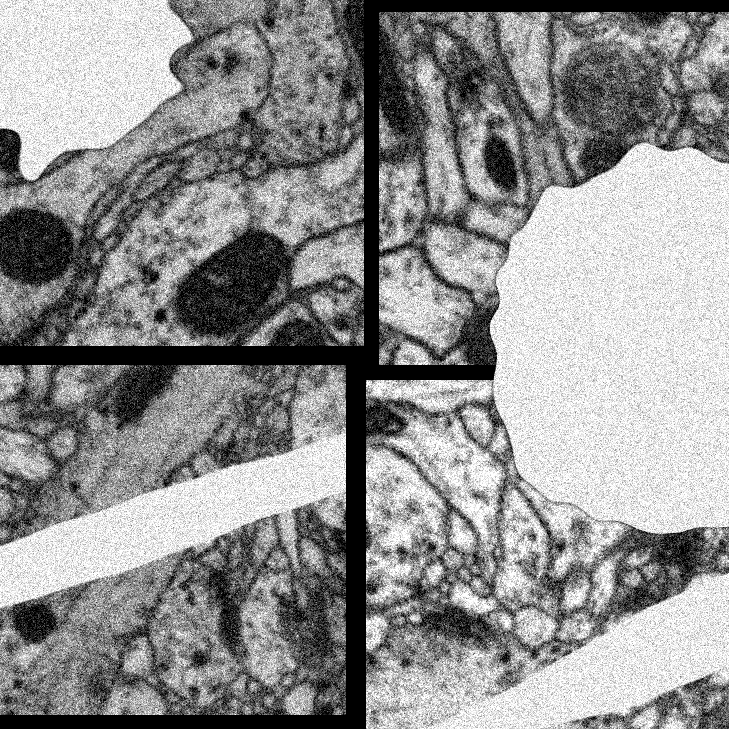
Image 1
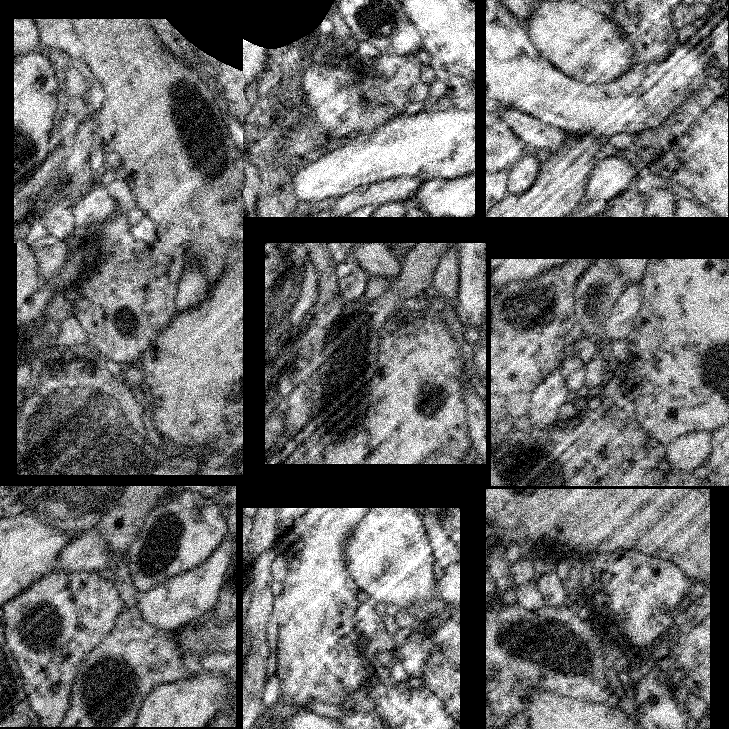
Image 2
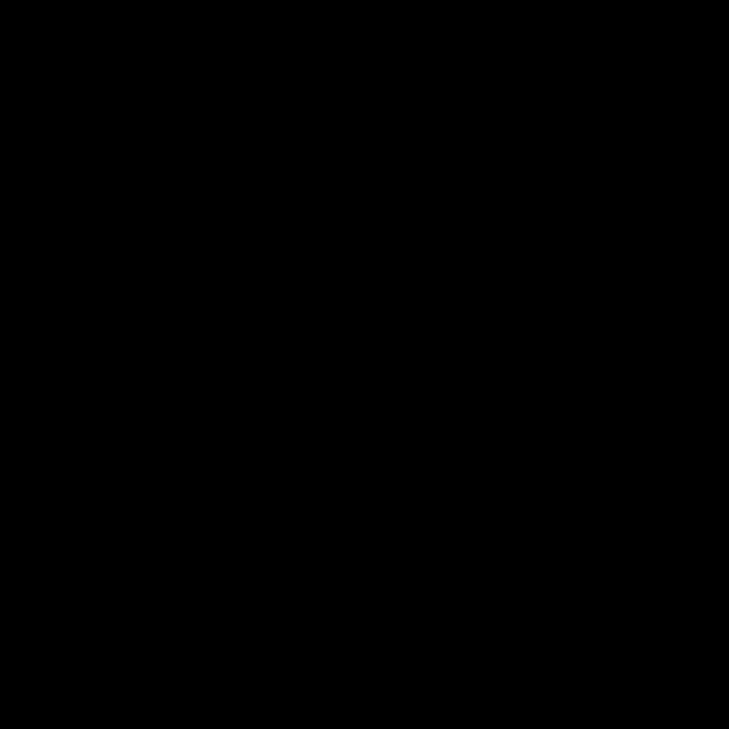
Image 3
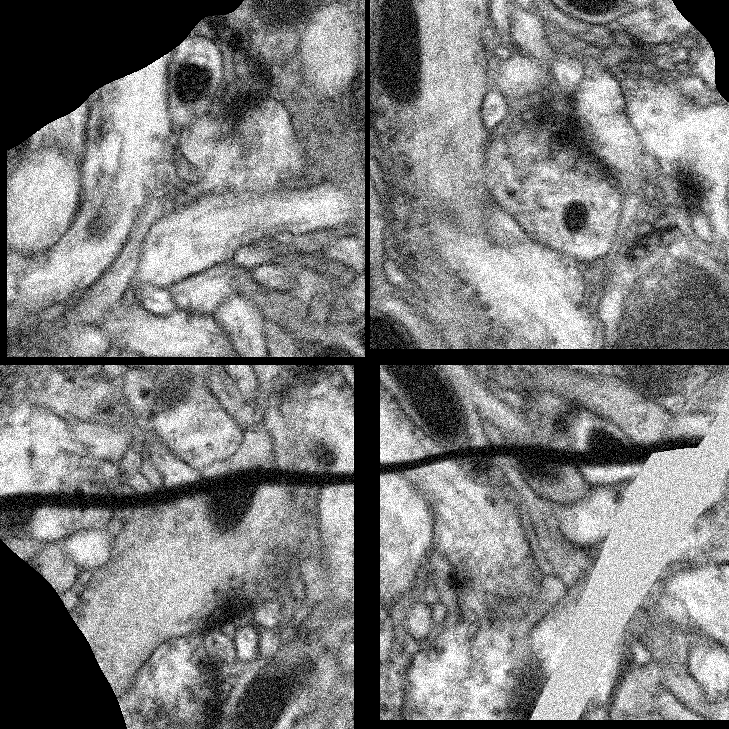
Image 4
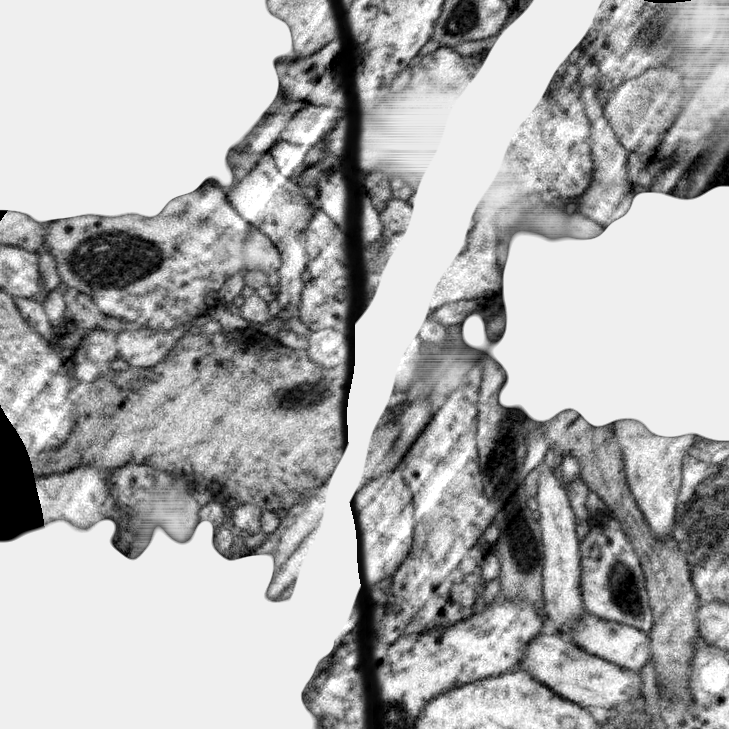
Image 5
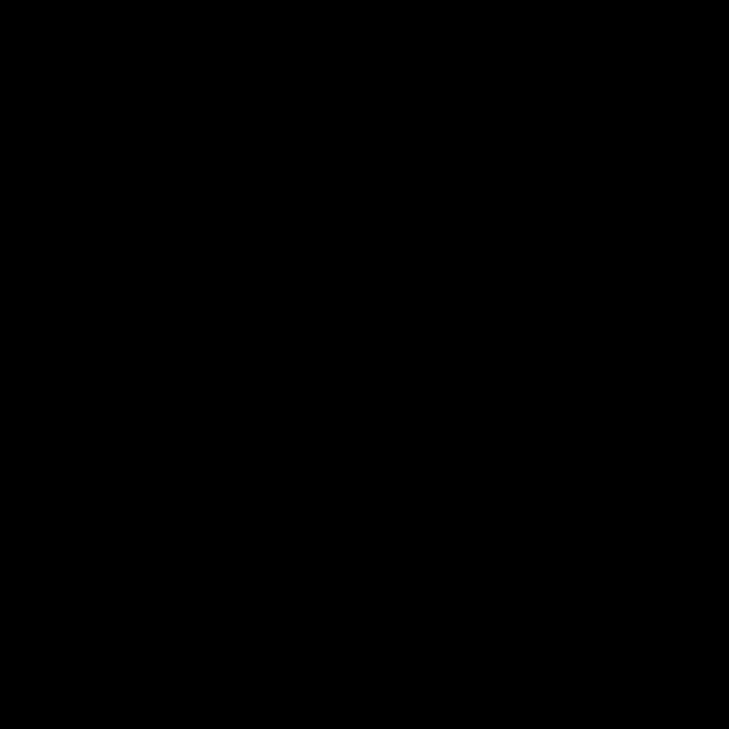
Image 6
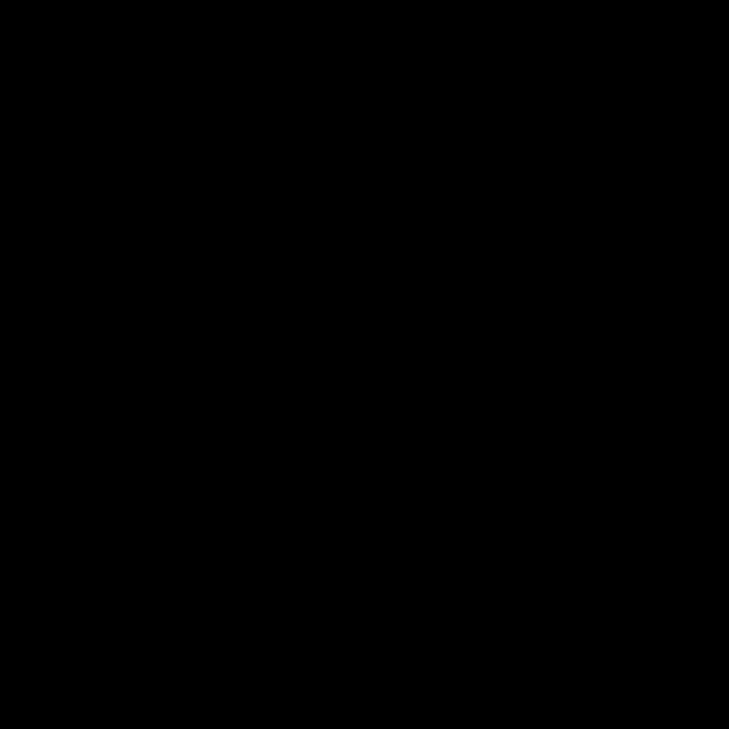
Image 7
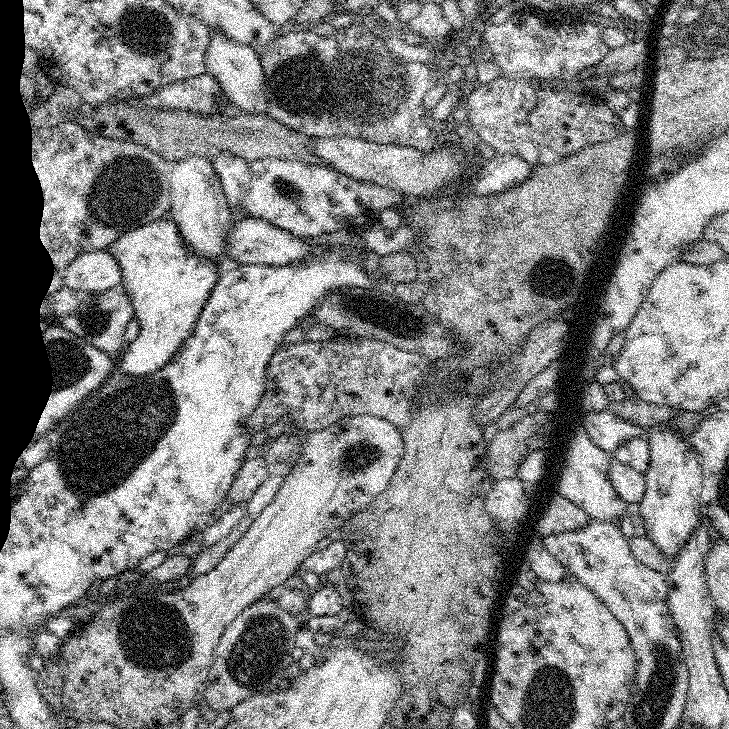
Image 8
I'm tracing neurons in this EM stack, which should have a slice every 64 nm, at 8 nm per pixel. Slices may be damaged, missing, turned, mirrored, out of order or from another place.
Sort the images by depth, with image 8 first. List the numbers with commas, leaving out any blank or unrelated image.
8, 1, 5, 4, 2

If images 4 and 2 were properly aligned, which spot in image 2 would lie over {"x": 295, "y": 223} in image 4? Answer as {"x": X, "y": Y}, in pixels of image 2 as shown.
{"x": 345, "y": 182}

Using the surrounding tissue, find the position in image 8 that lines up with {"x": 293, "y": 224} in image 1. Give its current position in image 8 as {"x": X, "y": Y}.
{"x": 190, "y": 380}

